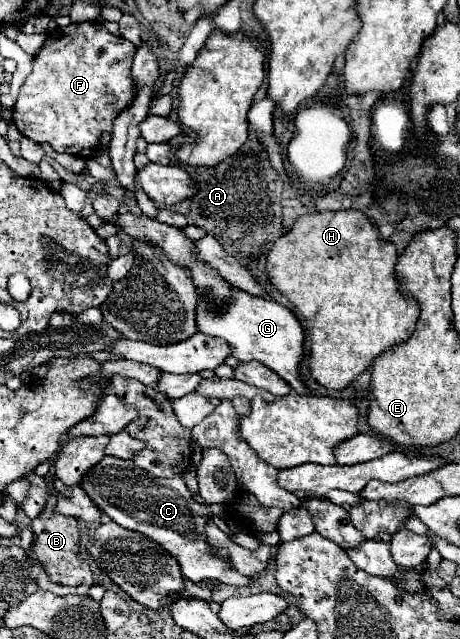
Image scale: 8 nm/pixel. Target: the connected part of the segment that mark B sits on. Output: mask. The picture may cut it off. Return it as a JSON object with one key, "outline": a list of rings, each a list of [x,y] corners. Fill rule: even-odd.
{"outline":[[[51,497],[47,509],[37,519],[33,519],[35,545],[32,546],[32,553],[27,554],[30,576],[39,583],[41,589],[51,591],[55,595],[71,595],[71,593],[87,595],[89,587],[93,585],[93,575],[91,575],[89,563],[79,557],[77,519],[71,519],[71,517],[55,513],[53,505],[55,505],[55,499]],[[32,555],[36,560],[32,558]],[[42,566],[47,568],[42,568]]]}

